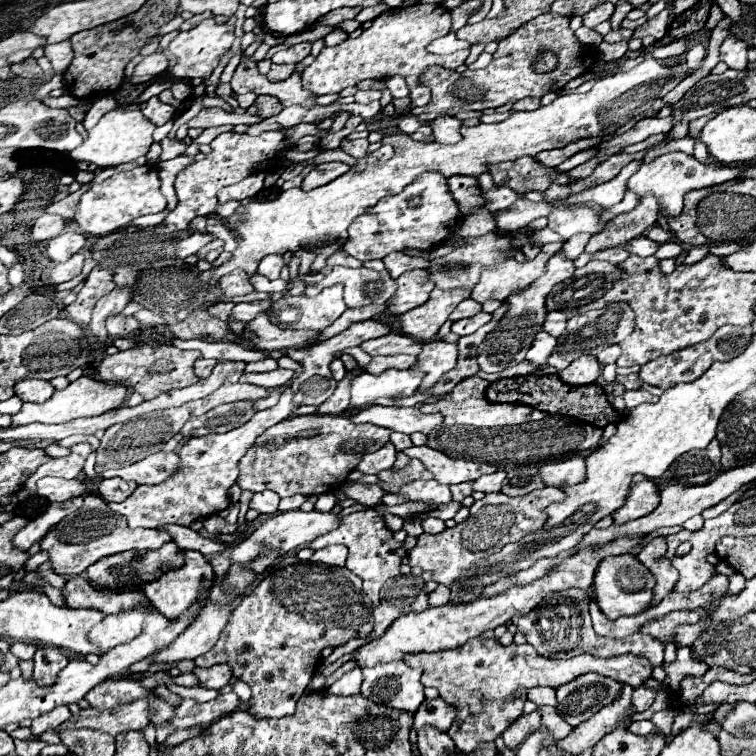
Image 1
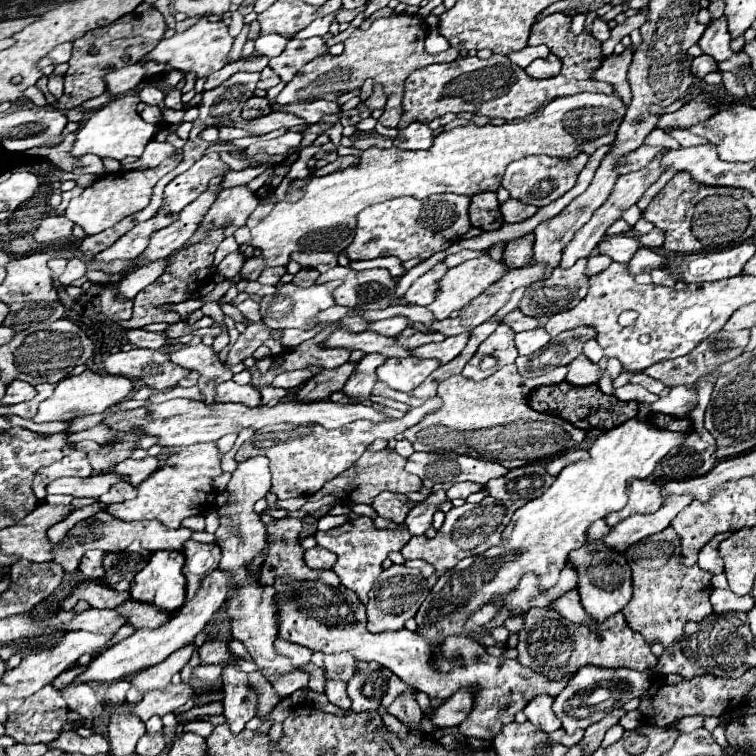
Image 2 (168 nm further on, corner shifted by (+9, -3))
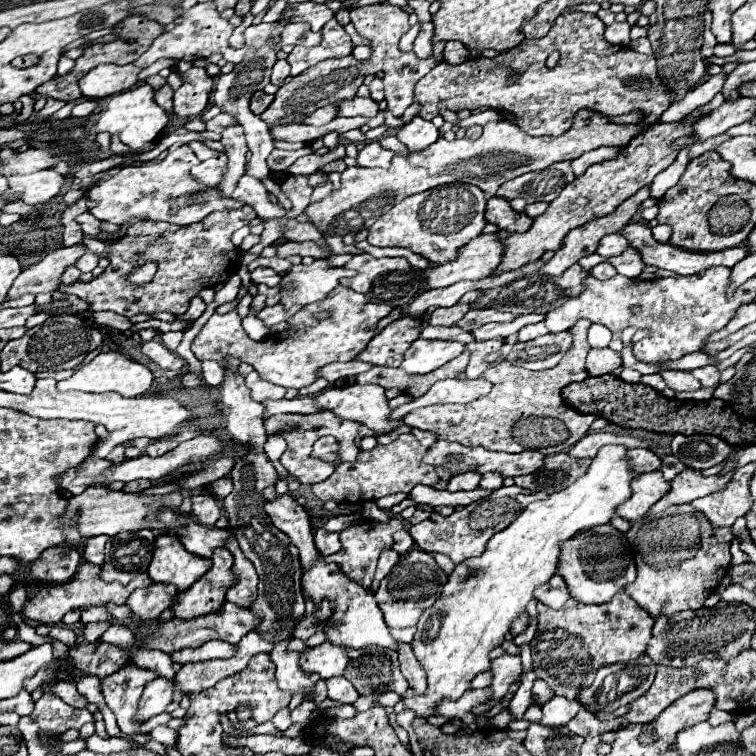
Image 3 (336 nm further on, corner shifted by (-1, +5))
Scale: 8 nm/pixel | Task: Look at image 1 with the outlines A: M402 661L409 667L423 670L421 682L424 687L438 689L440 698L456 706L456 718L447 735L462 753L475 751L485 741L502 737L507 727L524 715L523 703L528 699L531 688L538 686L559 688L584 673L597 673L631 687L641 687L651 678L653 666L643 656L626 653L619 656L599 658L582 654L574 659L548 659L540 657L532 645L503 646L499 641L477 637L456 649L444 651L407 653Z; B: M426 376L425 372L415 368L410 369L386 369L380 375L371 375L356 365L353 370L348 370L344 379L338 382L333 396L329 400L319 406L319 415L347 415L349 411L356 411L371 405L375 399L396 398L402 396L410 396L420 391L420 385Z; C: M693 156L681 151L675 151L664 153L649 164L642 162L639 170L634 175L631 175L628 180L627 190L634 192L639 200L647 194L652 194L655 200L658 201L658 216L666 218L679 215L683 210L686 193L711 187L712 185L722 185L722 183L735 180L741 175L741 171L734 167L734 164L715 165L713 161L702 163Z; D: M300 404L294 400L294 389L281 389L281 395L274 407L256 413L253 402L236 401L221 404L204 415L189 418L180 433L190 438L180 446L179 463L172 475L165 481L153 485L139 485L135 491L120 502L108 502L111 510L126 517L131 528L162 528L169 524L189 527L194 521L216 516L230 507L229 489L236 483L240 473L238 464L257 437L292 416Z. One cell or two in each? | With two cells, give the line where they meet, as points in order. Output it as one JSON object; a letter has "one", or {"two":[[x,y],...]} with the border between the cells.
{"A":"one","B":{"two":[[363,372],[355,376],[350,384],[349,407],[351,410]]},"C":"one","D":{"two":[[255,412],[249,420],[225,432],[212,432],[189,437]]}}

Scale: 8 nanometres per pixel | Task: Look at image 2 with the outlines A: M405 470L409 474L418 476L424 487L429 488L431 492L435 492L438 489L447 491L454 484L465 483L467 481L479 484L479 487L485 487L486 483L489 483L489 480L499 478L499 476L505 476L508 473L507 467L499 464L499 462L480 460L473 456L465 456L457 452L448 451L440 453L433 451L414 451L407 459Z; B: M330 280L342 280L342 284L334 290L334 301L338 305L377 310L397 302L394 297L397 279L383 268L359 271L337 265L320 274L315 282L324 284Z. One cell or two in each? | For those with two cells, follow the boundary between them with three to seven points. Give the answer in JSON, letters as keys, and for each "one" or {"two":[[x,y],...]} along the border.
{"A":"one","B":"one"}

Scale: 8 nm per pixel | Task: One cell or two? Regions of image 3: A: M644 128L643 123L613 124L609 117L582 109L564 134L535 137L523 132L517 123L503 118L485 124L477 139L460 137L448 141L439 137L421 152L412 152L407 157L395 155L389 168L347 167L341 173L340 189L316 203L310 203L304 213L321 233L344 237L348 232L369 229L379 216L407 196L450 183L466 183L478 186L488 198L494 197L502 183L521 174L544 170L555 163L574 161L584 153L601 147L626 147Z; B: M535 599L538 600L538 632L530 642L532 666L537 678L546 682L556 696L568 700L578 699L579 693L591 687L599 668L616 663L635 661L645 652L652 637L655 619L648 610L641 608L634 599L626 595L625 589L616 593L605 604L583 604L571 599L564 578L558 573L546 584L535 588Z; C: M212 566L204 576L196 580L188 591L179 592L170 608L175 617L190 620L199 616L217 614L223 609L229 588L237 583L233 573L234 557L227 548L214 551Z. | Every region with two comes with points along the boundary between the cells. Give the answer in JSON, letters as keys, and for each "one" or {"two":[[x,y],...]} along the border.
{"A":"one","B":{"two":[[570,599],[558,608],[538,603]]},"C":"one"}

